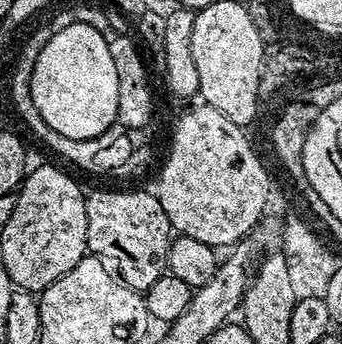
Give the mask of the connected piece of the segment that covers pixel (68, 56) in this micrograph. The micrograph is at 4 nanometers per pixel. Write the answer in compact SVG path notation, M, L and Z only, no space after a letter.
M72 23L63 30L51 33L40 55L36 57L30 90L32 103L36 103L36 111L40 111L40 119L44 119L60 135L66 135L70 139L92 140L108 131L118 120L118 80L115 64L112 63L112 51L108 51L104 35L96 31L96 27L88 27L88 23Z

